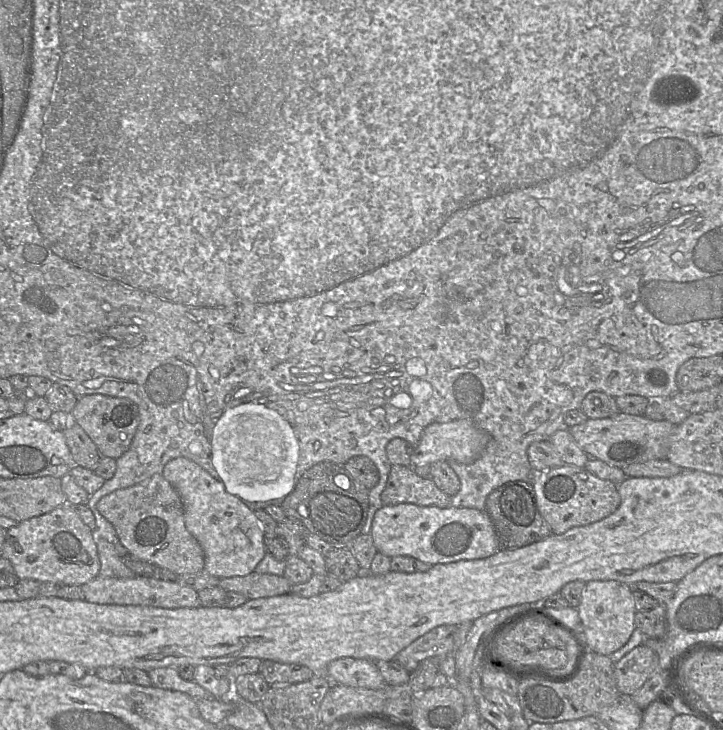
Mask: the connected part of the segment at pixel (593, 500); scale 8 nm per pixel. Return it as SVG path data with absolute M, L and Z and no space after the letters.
M564 464L534 472L532 481L537 508L554 535L601 521L616 512L621 505L618 485L597 477L585 468Z

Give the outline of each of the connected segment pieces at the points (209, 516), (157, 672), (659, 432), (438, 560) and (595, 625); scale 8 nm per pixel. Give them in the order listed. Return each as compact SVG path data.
M187 458L168 461L162 475L181 498L186 529L204 552L204 570L218 578L245 576L253 572L267 553L264 531L255 512L240 498L228 493L219 479Z
M175 667L155 668L148 671L152 685L173 691L179 691L194 699L208 699L213 696L194 680L186 681L178 673Z
M620 412L608 418L589 418L582 424L566 429L590 458L599 459L611 466L624 469L635 463L666 459L669 438L676 426L665 419L654 421L644 415L637 416Z
M410 503L383 505L374 515L370 535L377 551L389 558L409 556L432 566L485 559L499 550L488 514L473 508L440 508Z
M615 580L587 582L577 610L584 627L584 643L587 650L604 656L610 656L623 647L636 628L634 617L637 610L634 604L633 588L622 582Z

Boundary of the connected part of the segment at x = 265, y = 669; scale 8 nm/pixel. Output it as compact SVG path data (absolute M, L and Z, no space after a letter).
M263 660L258 673L270 686L302 683L314 677L313 671L307 666L279 663L272 660Z

